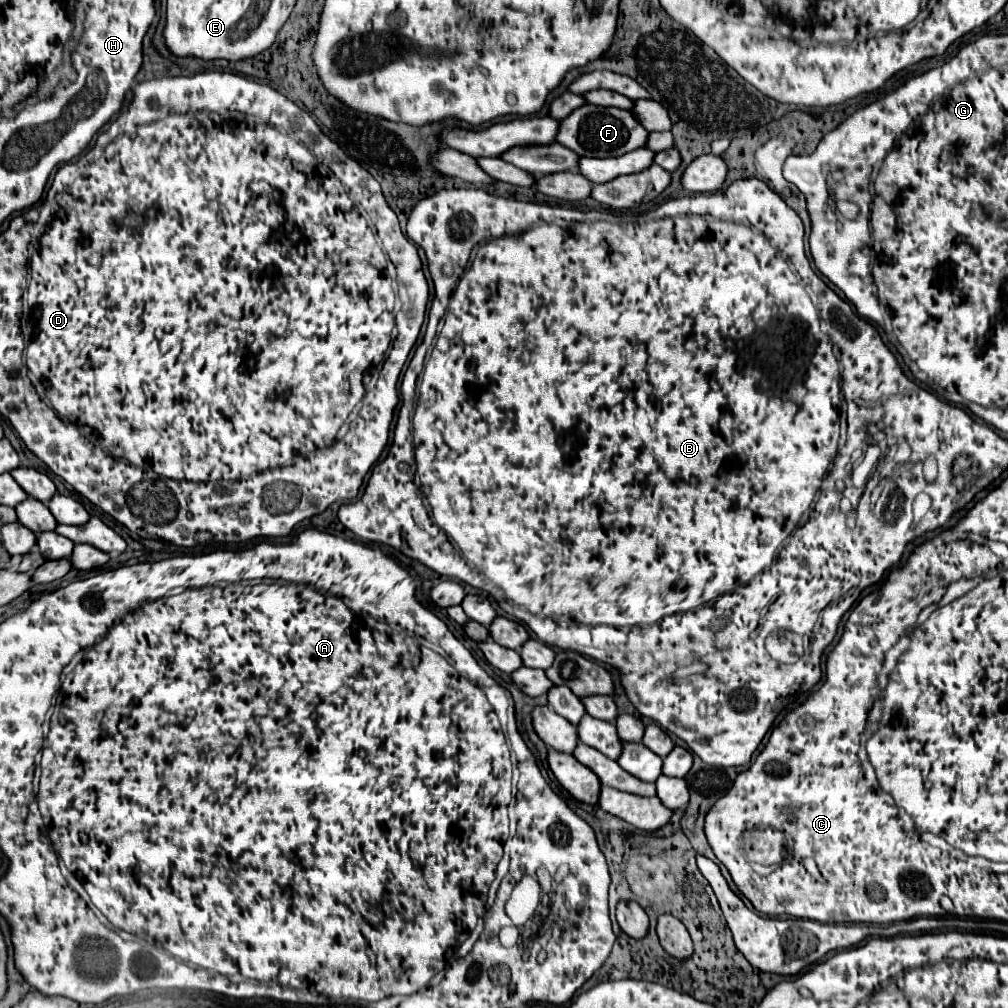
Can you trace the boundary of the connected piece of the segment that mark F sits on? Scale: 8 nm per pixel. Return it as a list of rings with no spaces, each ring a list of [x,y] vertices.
[[[585,104],[583,108],[577,108],[571,116],[567,116],[557,134],[557,142],[571,148],[579,156],[589,156],[589,158],[609,158],[609,156],[623,156],[631,150],[645,148],[649,140],[649,132],[641,126],[641,122],[631,116],[629,110],[621,108],[603,108],[603,106],[593,106]]]

